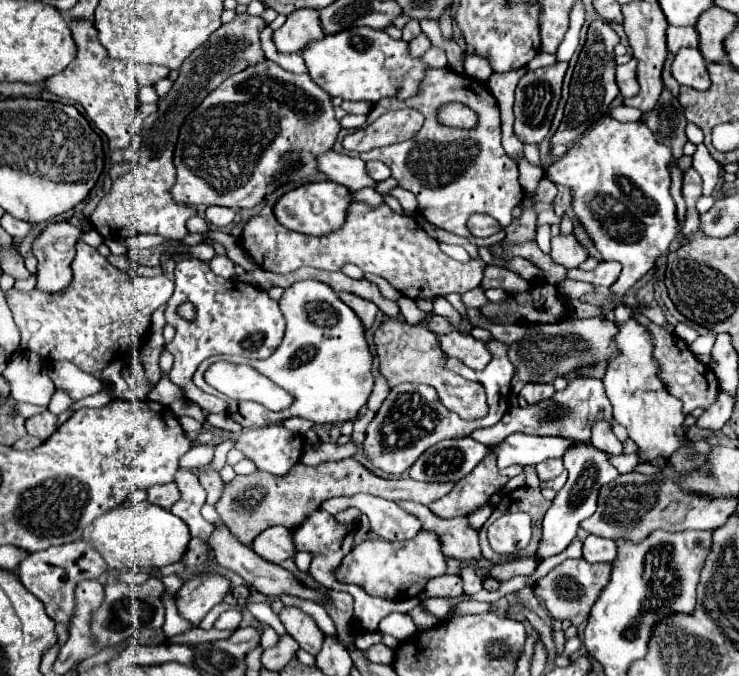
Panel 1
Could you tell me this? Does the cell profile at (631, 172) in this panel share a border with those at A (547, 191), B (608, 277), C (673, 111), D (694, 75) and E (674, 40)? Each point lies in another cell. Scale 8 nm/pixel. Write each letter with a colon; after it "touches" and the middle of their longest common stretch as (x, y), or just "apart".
A: touches (550, 179)
B: touches (620, 271)
C: touches (657, 140)
D: apart
E: apart

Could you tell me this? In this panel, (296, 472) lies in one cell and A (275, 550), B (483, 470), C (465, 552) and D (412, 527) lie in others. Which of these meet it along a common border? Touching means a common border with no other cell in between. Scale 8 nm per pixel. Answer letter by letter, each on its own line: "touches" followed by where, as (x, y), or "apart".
A: touches (271, 526)
B: touches (441, 496)
C: touches (412, 500)
D: touches (357, 494)

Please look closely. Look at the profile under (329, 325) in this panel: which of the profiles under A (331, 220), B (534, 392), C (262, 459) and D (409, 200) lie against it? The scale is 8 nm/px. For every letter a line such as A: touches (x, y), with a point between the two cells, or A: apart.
A: apart
B: apart
C: touches (271, 424)
D: apart

